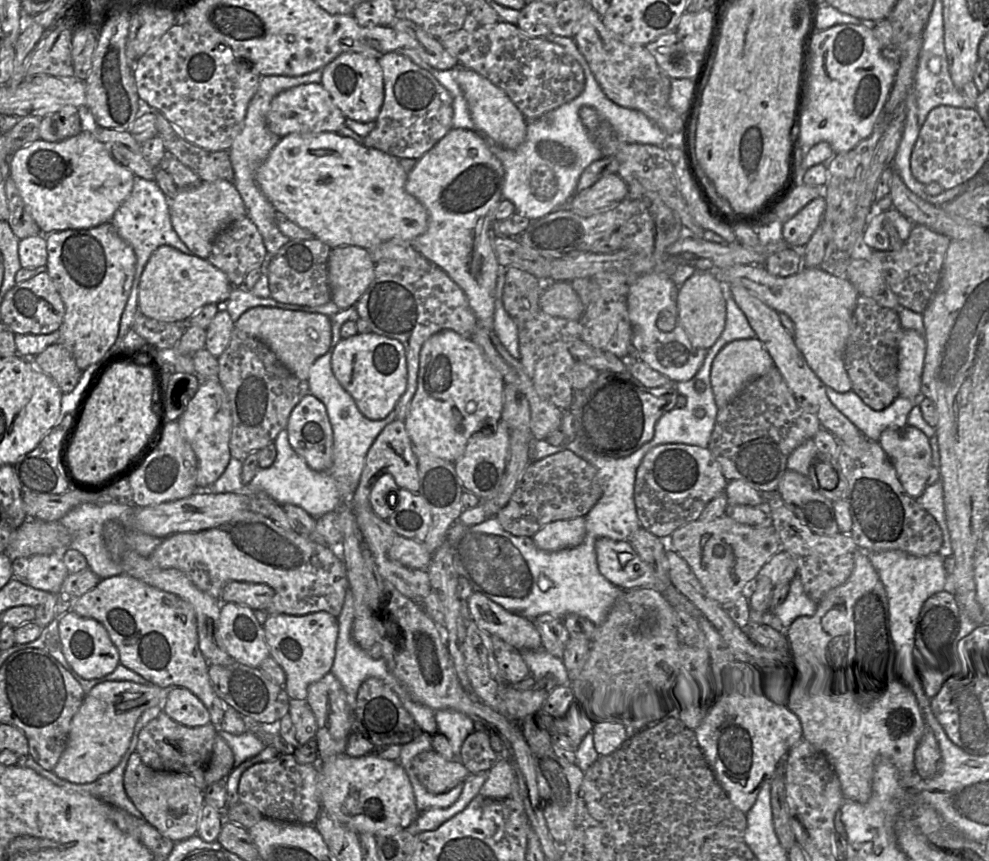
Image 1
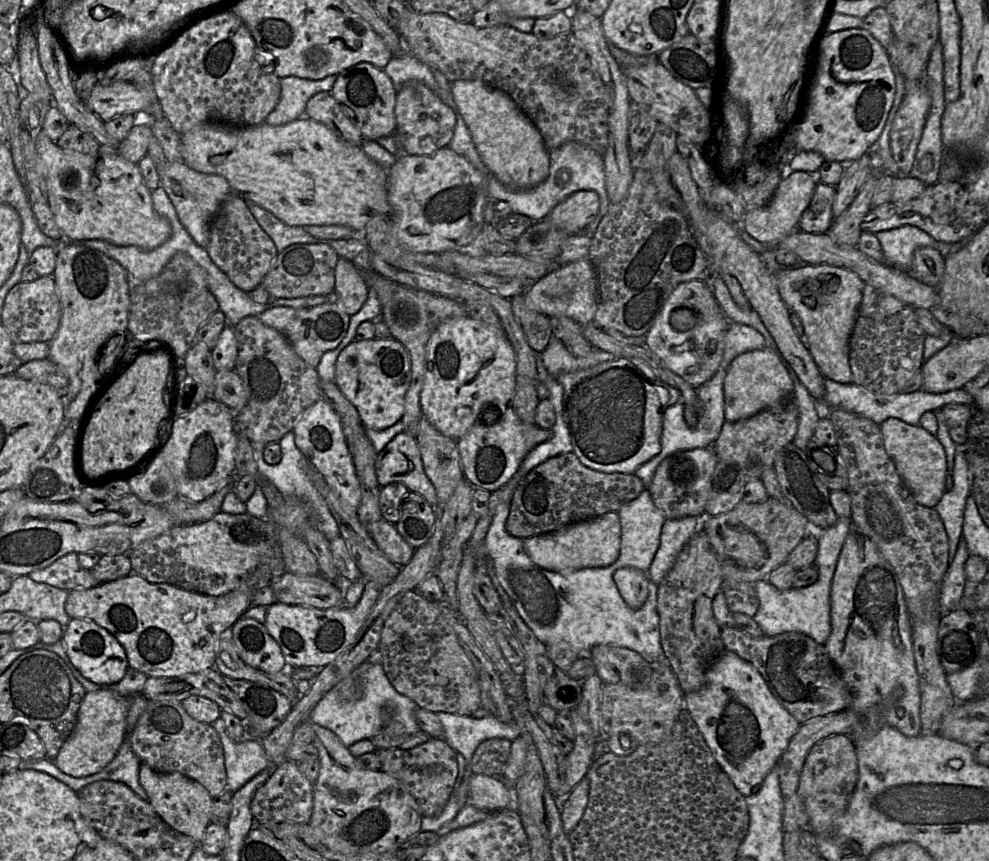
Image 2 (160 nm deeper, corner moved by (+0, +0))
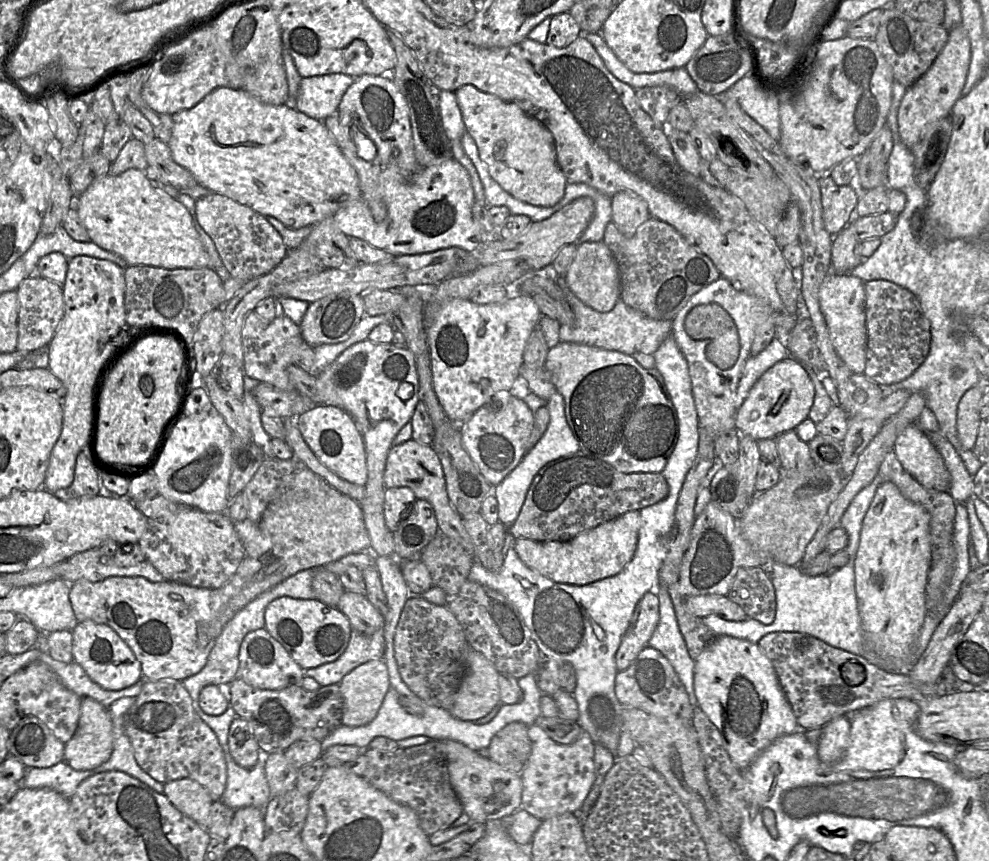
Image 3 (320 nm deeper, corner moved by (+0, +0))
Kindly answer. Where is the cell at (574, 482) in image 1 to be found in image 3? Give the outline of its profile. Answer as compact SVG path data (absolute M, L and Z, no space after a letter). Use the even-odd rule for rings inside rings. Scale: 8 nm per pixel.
M578 451L550 461L538 471L508 532L516 540L565 542L626 512L656 504L668 492L661 473L622 473L599 457Z

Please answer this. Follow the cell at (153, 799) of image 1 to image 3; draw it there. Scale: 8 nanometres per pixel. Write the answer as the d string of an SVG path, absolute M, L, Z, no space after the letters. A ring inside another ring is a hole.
M181 778L164 783L163 793L176 809L208 830L214 801L201 784L192 779Z

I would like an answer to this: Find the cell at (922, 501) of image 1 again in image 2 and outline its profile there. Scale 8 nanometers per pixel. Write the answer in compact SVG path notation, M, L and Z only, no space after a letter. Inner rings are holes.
M957 449L953 463L953 487L946 490L940 501L934 506L939 514L949 544L949 565L955 558L959 540L962 534L964 509L971 493L973 475L970 473L965 450Z

